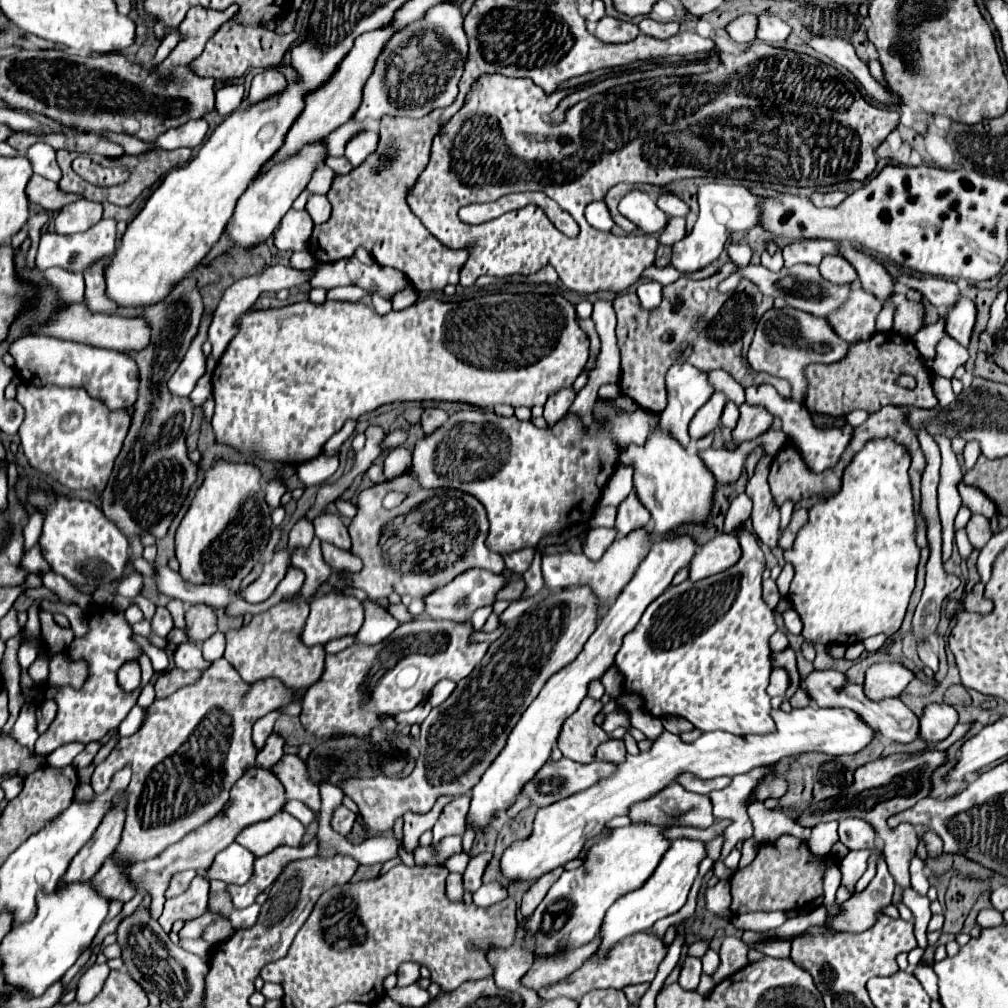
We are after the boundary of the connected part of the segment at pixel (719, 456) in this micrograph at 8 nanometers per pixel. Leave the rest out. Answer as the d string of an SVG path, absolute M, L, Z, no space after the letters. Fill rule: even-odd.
M756 438L753 441L739 444L735 450L707 448L707 450L699 452L699 458L703 460L703 464L709 468L709 472L715 476L715 480L719 484L729 484L741 476L741 472L745 468L747 454L760 443L759 438Z

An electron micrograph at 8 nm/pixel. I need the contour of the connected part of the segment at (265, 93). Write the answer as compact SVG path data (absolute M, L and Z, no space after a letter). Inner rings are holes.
M273 68L271 70L263 70L261 74L257 74L253 78L251 90L249 90L249 98L243 100L241 108L247 108L247 106L251 106L251 104L255 104L259 100L265 100L265 98L285 90L285 86L287 86L287 80L279 70L273 70Z

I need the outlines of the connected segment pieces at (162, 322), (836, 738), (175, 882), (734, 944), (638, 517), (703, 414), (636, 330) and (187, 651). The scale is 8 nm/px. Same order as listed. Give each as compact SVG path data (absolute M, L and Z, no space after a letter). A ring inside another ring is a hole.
M107 258L93 262L85 274L85 304L95 314L113 314L123 318L143 318L151 328L151 342L143 350L127 350L125 356L133 358L139 368L139 390L133 404L131 428L123 442L121 454L115 460L113 474L101 496L101 508L117 522L119 530L127 536L153 534L163 538L175 514L179 512L189 486L195 482L197 466L187 458L185 434L193 418L193 406L189 398L181 398L169 392L167 382L183 360L191 340L197 334L199 318L203 314L203 302L193 276L183 278L161 302L143 308L121 308L105 294L105 266Z
M815 704L791 712L773 710L775 732L747 736L707 732L691 746L685 744L679 736L663 732L653 742L649 752L627 754L626 760L617 764L617 770L611 776L599 780L595 786L573 794L571 798L563 798L551 806L539 808L533 824L533 834L521 842L511 844L505 850L501 858L503 876L509 880L533 880L551 872L557 866L563 866L569 860L575 860L583 852L585 842L591 836L603 832L605 822L609 822L613 816L625 816L631 804L643 798L651 798L651 794L657 794L659 790L663 790L663 786L675 782L675 778L683 772L699 774L699 778L733 778L737 774L747 774L757 766L779 762L781 758L791 754L825 752L840 756L857 753L877 736L877 730L853 714L855 712L847 708L819 708Z
M183 870L183 872L173 874L171 880L169 880L169 888L165 890L165 896L167 896L167 898L173 898L173 896L183 894L183 892L187 890L187 886L191 884L191 880L193 880L195 874L197 874L195 870Z
M727 936L721 944L721 950L719 950L721 966L711 976L712 980L718 984L725 978L729 978L735 970L741 970L745 964L749 964L747 950L749 950L749 946L741 938Z
M631 492L623 504L619 506L619 514L617 514L617 522L615 522L615 530L619 536L625 536L637 528L645 528L649 524L649 514L647 510L643 510L643 506L639 506L639 500L635 498L635 492Z
M715 392L711 400L697 412L697 416L691 420L691 426L689 426L689 436L693 442L707 436L719 426L725 402L727 402L727 396L723 392Z
M725 264L719 274L711 276L711 278L705 278L705 280L679 278L675 284L669 284L669 286L663 288L663 300L653 310L643 310L641 304L639 304L639 298L635 294L623 294L623 296L615 298L613 306L615 306L615 312L617 312L617 320L619 320L619 324L617 324L617 338L619 338L619 348L621 348L621 380L619 380L621 394L625 394L631 400L635 400L643 410L649 410L653 414L661 414L663 408L667 406L665 372L673 364L689 362L689 364L695 364L703 372L725 370L743 388L769 384L769 386L773 386L779 392L779 395L790 399L791 386L789 382L783 382L779 378L771 378L769 374L755 374L755 372L751 372L751 368L747 366L747 356L745 356L747 354L747 346L751 344L751 338L753 338L757 322L761 320L761 316L767 310L773 308L773 298L761 294L759 288L753 286L749 280L741 280L741 284L737 286L735 294L721 294L717 290L717 286L719 286L721 280L727 278L729 272L733 272L733 264ZM695 320L707 322L707 328L705 330L695 328Z
M181 644L175 650L175 666L181 670L207 670L211 662L201 656L201 648L197 644Z

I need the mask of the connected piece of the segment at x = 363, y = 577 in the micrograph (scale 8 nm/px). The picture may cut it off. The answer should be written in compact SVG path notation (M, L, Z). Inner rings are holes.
M407 474L391 480L389 486L409 490L409 498L395 514L385 514L381 508L373 512L369 508L371 502L383 502L387 486L373 486L359 494L359 512L349 526L349 534L353 542L351 552L359 556L365 566L359 574L345 574L353 580L355 588L365 590L373 600L387 598L393 592L399 596L409 594L425 598L431 590L445 586L465 570L485 568L493 574L505 570L501 554L485 548L487 514L477 498L459 490L415 490ZM457 530L459 540L455 540ZM463 544L467 544L467 548Z

